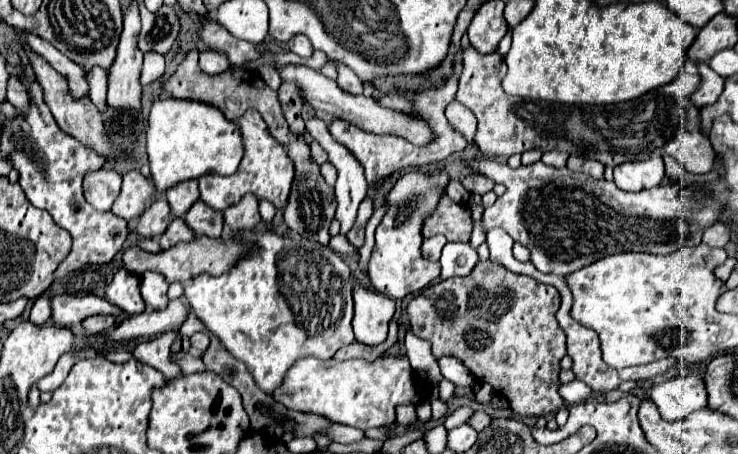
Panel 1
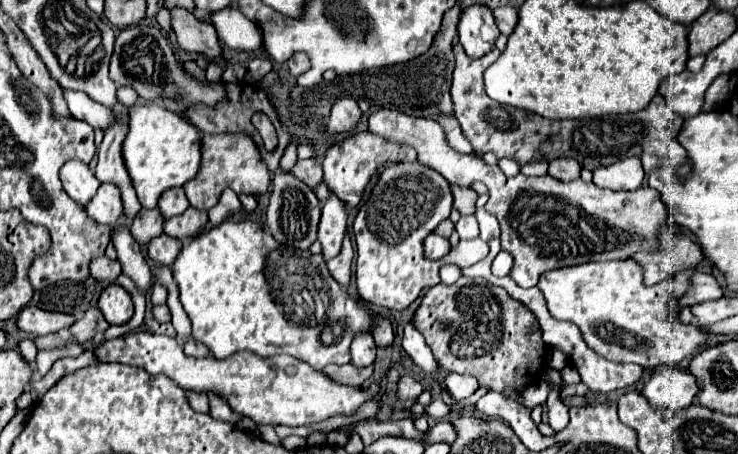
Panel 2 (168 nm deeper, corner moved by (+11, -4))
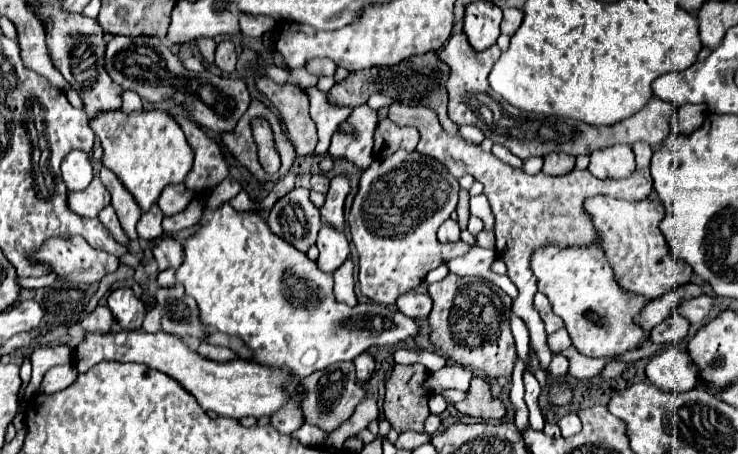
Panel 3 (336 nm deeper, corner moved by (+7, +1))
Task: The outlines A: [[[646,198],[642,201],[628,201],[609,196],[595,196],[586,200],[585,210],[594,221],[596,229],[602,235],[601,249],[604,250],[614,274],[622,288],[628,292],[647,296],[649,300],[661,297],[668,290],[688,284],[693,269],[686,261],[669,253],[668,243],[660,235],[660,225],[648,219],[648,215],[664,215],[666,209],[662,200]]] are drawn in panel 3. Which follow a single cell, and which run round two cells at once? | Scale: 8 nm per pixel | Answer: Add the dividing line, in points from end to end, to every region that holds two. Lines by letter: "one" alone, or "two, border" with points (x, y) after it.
A: one

